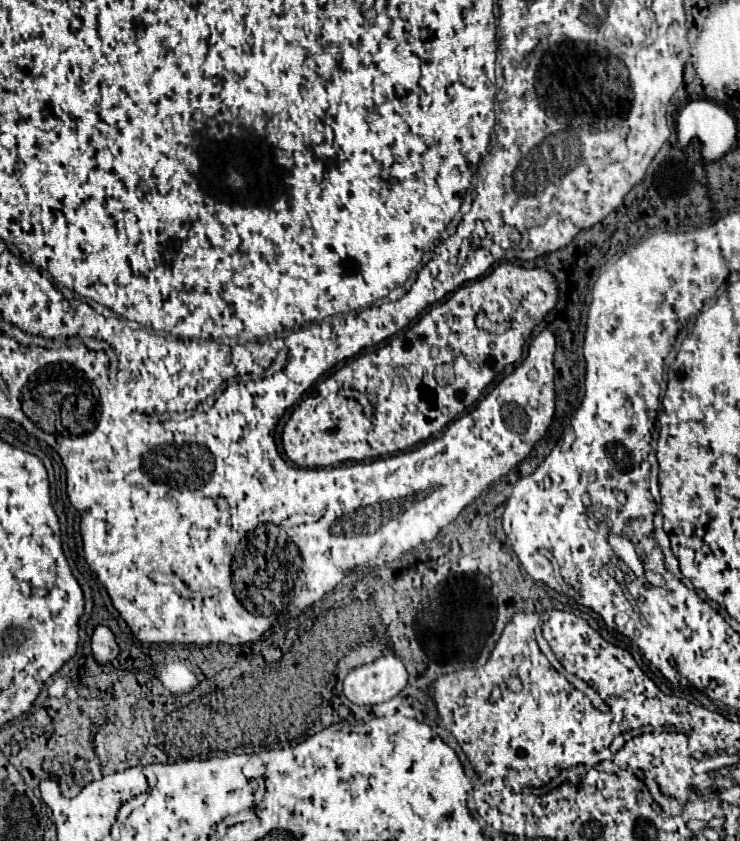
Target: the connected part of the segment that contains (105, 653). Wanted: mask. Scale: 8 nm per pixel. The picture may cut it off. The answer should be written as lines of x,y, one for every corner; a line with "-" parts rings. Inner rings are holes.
97,626
91,638
91,650
99,664
107,664
119,656
119,644
107,626

